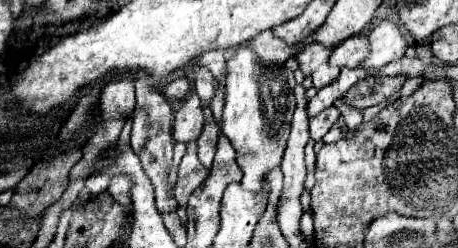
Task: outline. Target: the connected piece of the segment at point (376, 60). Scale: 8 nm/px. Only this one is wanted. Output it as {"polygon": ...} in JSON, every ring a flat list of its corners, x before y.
{"polygon":[[389,18,377,22,377,26,369,32,369,42,371,42,371,54,363,62,365,68,379,68,391,60,401,58,409,46,401,28]]}

